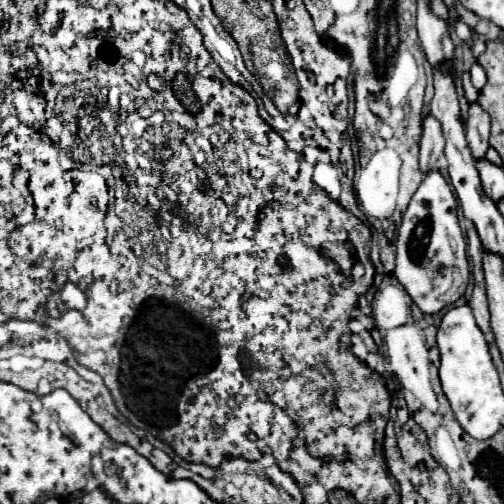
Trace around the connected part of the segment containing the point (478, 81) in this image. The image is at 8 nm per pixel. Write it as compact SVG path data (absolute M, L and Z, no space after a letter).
M474 63L472 69L470 69L470 75L472 75L474 87L480 91L480 89L484 87L484 83L486 83L486 73L484 73L484 69L482 69L478 63Z

